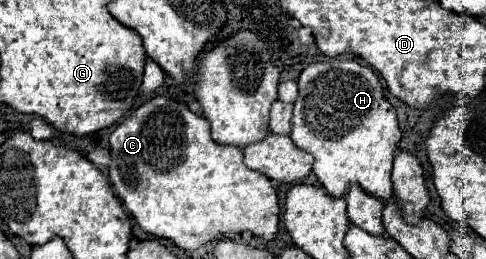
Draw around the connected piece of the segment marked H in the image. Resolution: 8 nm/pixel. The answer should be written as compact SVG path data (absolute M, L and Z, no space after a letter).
M335 58L329 62L309 64L299 76L299 96L293 104L289 136L299 148L315 156L313 174L331 196L343 196L349 184L359 184L367 194L373 194L381 200L389 200L393 196L391 168L397 142L401 140L401 130L395 118L395 110L385 100L381 82L373 68L359 64L353 58Z

